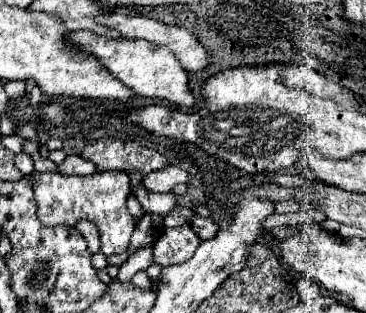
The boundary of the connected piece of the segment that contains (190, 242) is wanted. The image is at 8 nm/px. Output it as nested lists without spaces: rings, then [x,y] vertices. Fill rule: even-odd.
[[[188,224],[176,228],[162,228],[152,246],[154,262],[160,266],[180,264],[194,254],[198,244],[200,238],[194,234],[194,230]]]

